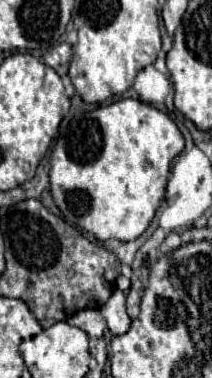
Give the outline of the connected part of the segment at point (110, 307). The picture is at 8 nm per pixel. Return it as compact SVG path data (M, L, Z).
M116 289L112 293L112 297L100 307L100 313L104 315L108 329L112 331L112 335L122 335L124 331L128 331L130 327L130 317L126 313L126 305L124 305L124 293L120 289Z

